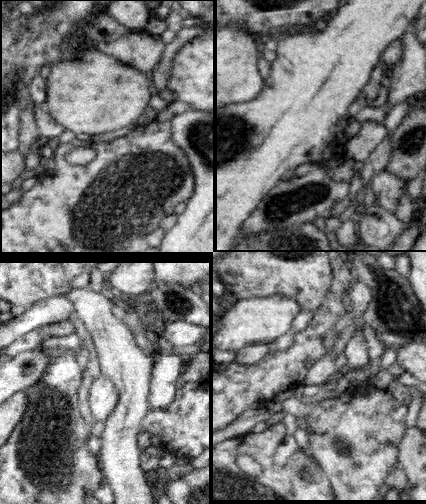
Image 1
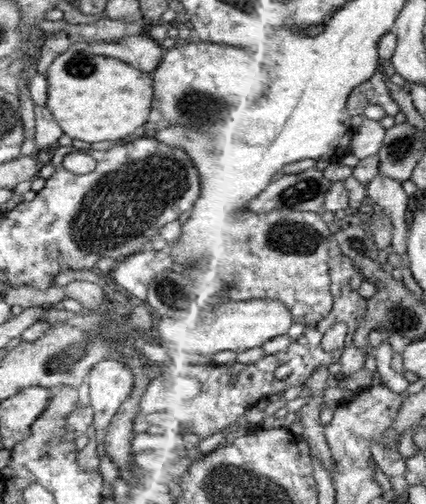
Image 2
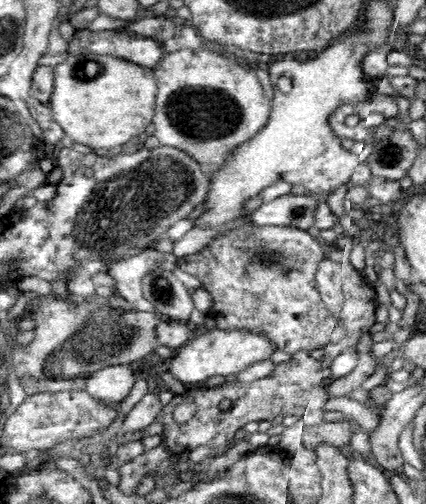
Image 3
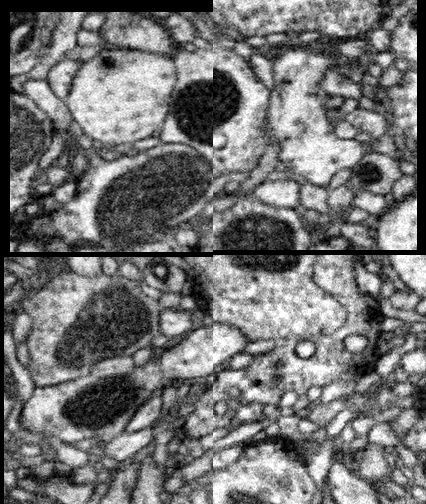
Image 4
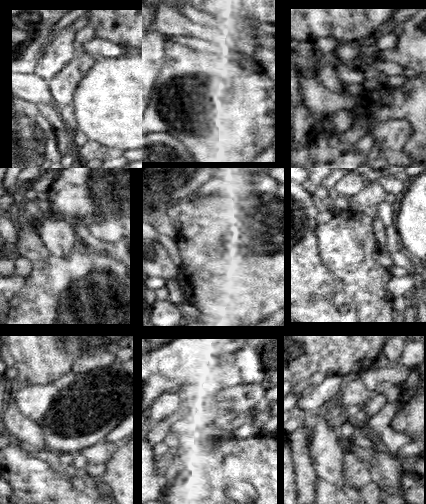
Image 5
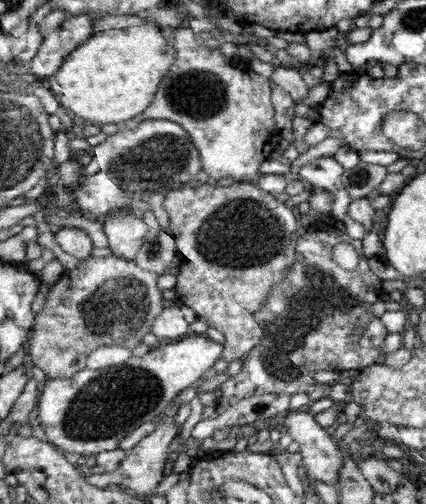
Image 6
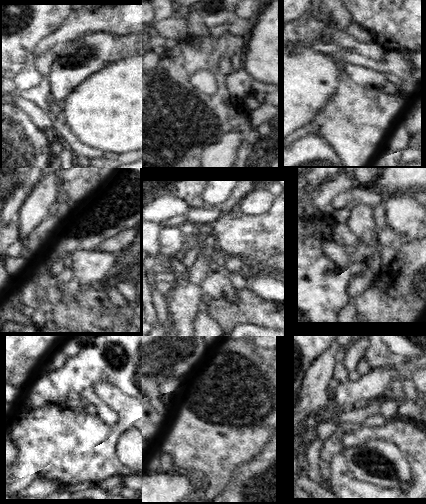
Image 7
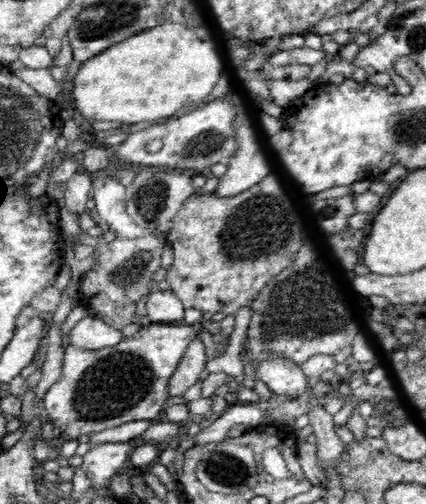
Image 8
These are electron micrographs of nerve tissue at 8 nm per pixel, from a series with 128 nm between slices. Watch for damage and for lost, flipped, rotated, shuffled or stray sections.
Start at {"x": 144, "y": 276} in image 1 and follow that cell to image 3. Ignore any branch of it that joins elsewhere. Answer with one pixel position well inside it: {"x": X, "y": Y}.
{"x": 129, "y": 273}

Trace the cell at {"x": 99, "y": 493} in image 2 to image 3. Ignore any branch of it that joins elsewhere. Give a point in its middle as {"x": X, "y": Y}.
{"x": 70, "y": 501}

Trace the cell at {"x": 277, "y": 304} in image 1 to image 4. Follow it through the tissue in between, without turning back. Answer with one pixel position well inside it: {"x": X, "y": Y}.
{"x": 90, "y": 407}

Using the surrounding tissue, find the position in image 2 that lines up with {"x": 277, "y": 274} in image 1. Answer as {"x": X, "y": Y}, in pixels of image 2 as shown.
{"x": 280, "y": 270}

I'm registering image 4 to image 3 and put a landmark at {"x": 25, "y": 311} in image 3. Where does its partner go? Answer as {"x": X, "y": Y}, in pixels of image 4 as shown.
{"x": 32, "y": 302}

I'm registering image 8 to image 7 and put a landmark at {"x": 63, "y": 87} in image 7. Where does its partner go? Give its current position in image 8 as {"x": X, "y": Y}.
{"x": 79, "y": 58}

